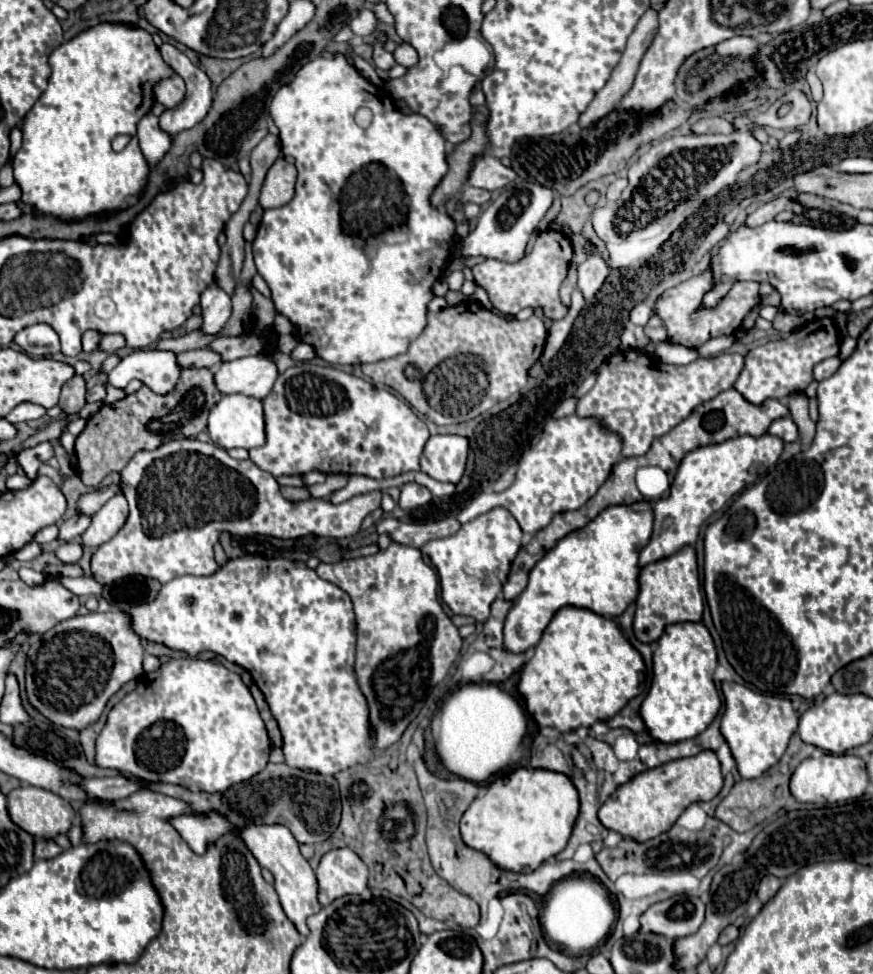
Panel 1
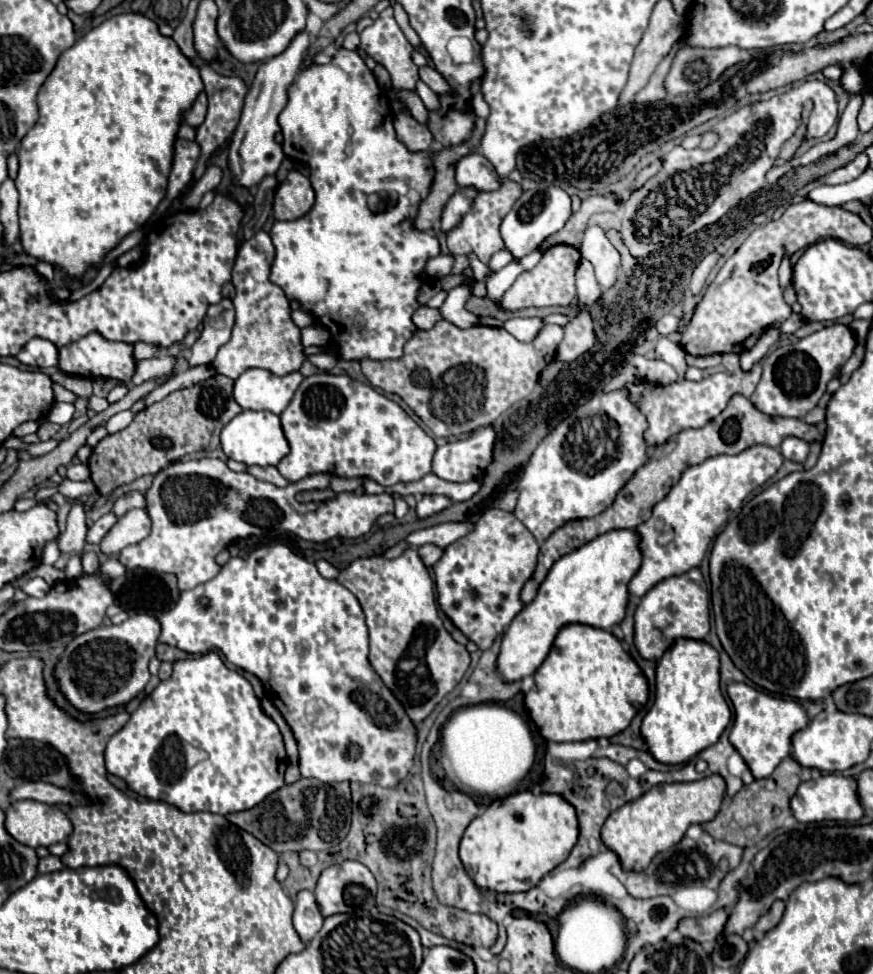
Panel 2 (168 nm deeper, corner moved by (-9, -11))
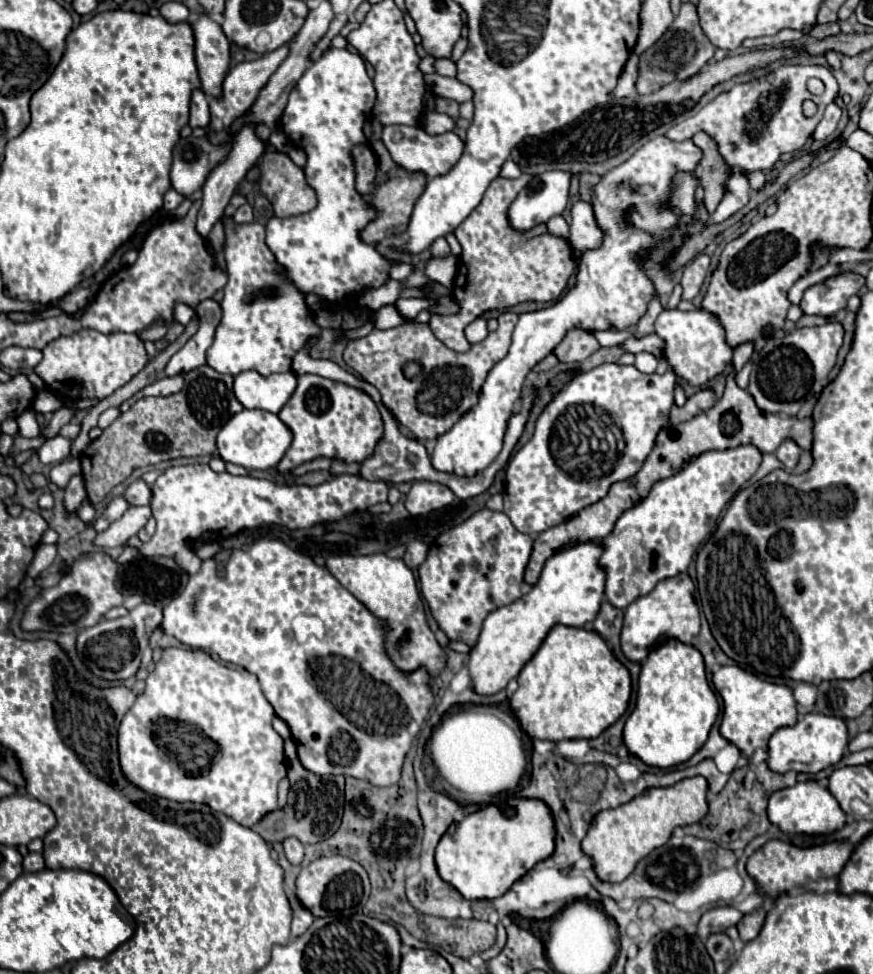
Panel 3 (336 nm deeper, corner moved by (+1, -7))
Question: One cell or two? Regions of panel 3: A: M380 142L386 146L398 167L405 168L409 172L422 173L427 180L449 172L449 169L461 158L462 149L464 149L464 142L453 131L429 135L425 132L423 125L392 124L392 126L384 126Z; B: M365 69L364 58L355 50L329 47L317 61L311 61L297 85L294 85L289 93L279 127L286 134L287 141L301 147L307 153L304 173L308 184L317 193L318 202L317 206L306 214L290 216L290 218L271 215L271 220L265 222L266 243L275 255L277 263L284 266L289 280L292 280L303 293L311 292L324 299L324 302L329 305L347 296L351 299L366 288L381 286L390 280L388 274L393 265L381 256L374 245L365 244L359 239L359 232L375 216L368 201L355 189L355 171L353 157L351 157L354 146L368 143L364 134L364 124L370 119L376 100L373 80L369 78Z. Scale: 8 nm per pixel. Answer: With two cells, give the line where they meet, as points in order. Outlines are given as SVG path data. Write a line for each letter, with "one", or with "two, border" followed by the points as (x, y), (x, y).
A: one
B: one

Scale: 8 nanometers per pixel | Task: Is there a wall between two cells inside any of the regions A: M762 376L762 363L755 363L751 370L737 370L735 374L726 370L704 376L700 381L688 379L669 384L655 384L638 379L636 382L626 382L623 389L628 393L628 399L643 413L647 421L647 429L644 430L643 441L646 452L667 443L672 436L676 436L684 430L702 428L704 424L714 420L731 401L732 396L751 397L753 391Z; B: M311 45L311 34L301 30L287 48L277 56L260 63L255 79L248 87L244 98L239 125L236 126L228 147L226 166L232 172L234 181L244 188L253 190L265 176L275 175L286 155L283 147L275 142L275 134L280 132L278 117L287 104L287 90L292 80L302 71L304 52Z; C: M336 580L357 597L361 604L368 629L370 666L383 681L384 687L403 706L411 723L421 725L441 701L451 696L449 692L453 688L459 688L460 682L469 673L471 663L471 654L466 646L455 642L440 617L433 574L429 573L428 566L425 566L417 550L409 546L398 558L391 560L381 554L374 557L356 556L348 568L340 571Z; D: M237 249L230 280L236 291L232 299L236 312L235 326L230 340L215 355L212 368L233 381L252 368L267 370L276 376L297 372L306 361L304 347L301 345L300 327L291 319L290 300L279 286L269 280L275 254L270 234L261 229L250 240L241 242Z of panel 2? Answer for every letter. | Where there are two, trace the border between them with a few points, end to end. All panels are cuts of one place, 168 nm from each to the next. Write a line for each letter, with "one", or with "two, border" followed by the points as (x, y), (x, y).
A: one
B: one
C: one
D: one

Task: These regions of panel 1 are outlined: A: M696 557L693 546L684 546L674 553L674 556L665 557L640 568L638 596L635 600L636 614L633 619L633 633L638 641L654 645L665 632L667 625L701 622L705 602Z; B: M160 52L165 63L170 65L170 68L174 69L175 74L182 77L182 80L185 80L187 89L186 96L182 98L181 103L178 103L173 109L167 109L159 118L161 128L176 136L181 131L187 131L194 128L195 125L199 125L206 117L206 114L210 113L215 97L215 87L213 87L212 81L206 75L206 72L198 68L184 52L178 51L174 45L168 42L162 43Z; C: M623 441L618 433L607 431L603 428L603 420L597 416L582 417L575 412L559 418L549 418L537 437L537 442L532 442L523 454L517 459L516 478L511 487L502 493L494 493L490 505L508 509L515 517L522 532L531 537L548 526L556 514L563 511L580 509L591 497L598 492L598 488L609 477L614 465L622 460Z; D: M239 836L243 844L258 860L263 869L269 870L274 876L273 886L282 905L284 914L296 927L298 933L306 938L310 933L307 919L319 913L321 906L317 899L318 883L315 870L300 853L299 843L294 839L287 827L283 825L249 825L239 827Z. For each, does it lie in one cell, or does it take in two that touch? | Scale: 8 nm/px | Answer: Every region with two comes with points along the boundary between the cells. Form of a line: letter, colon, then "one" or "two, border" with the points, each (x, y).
A: one
B: one
C: one
D: one

